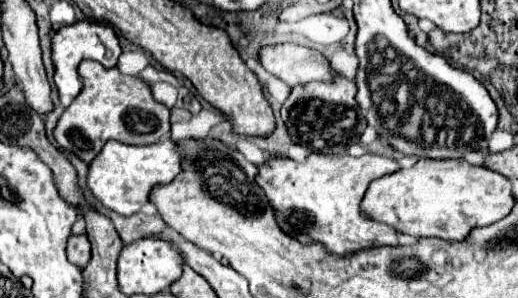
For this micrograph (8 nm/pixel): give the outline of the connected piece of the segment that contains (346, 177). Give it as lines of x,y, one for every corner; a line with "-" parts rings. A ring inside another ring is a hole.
312,153
304,163
290,157
270,157
258,167
256,183
264,189
274,207
276,221
286,235
292,235
302,245
322,243
328,253
346,257
370,247
398,245
396,231
388,225
374,223
360,215
360,201
368,185
388,173
394,173
398,163
380,155
322,155

